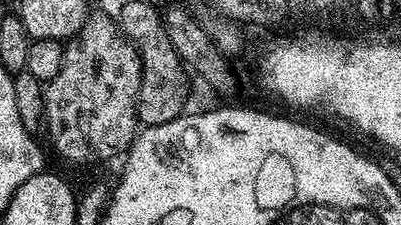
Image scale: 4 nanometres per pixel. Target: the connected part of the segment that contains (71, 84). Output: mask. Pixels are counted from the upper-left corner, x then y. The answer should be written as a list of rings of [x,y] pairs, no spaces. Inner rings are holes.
[[[91,17],[65,47],[60,73],[45,83],[42,92],[42,122],[51,148],[64,161],[78,166],[125,155],[140,130],[138,93],[142,65],[138,50],[123,36],[113,17]]]

